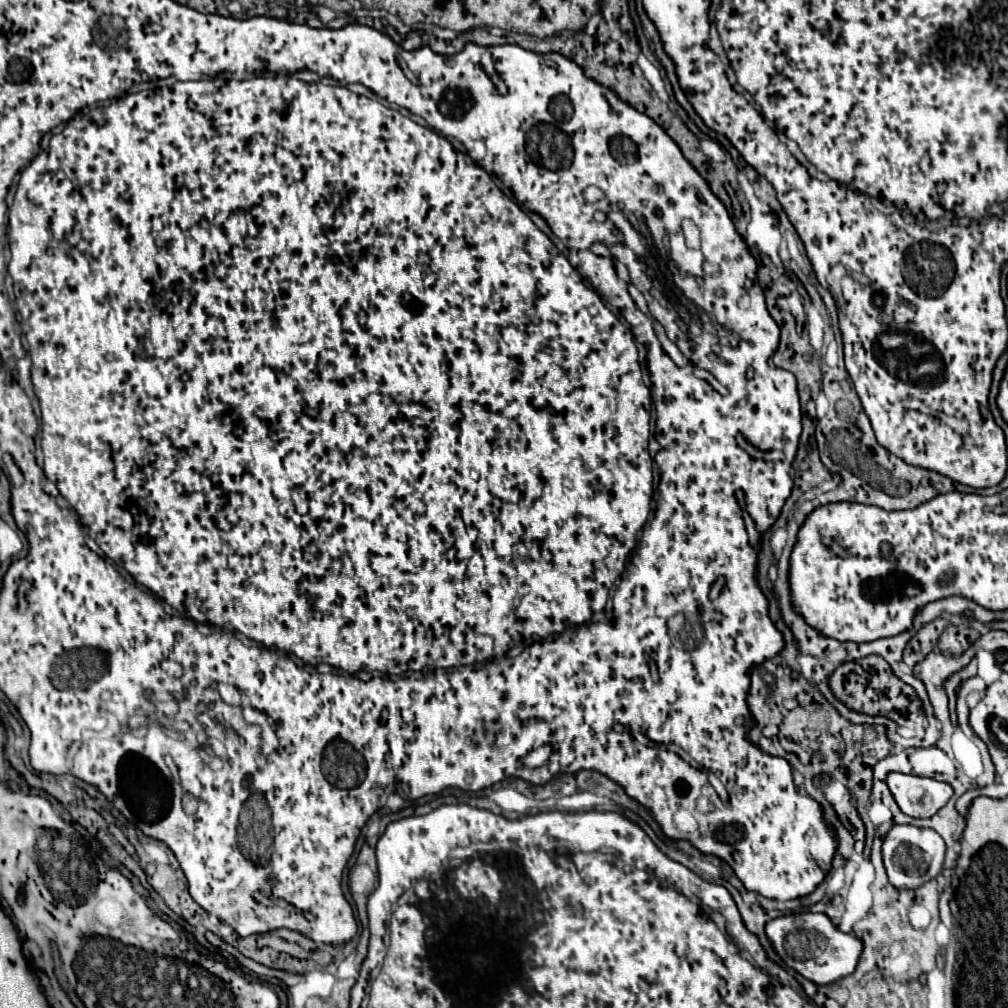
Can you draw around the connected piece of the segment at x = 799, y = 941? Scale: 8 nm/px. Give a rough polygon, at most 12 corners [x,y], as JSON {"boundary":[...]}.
{"boundary":[[824,913],[766,923],[786,965],[814,983],[854,973],[862,939]]}

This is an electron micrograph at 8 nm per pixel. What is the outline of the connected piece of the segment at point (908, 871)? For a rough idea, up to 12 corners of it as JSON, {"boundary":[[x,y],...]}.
{"boundary":[[894,825],[884,867],[898,889],[940,875],[946,843],[934,829]]}

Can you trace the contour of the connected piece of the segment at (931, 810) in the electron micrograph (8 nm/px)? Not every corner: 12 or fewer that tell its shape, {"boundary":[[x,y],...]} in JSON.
{"boundary":[[890,773],[888,787],[910,817],[932,817],[954,795],[948,783]]}

